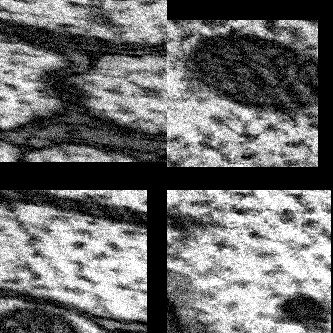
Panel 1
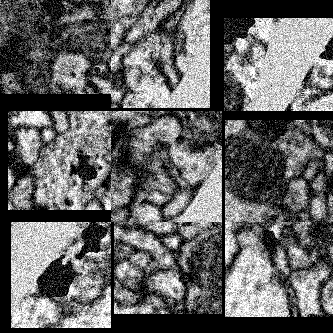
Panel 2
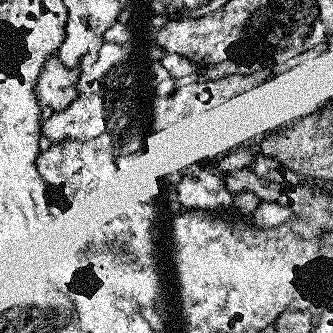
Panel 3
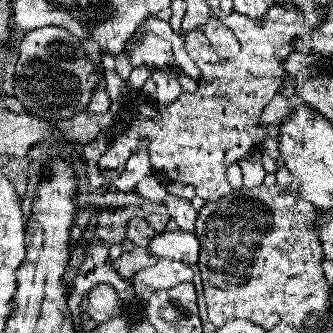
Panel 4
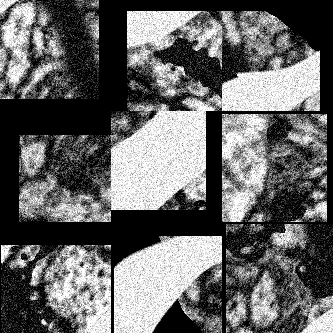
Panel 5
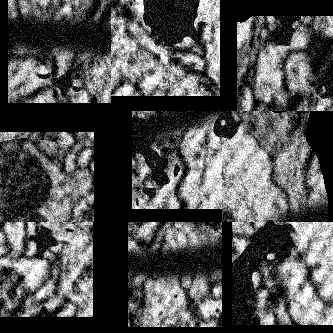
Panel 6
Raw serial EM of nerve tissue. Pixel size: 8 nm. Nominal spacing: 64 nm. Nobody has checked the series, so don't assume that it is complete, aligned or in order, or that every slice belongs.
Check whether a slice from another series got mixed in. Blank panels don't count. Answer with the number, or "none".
1

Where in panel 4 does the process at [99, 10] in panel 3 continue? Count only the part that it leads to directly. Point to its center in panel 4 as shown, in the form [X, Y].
[307, 142]

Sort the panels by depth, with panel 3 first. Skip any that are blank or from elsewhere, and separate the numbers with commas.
3, 5, 6, 2, 4

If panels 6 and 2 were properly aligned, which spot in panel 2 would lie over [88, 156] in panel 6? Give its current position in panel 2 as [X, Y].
[327, 188]

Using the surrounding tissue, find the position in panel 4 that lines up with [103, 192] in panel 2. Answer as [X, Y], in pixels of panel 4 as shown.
[244, 157]

